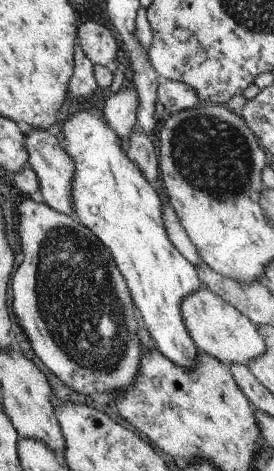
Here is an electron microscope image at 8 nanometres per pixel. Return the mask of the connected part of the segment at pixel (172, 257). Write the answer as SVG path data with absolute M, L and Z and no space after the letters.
M81 102L79 106L78 111L61 124L64 151L74 164L70 182L71 216L88 228L110 252L129 291L137 315L143 319L143 324L149 336L153 338L156 349L173 364L189 370L196 363L196 354L199 350L187 334L179 305L183 296L192 293L201 284L196 268L169 242L162 225L161 201L155 193L155 188L143 176L139 167L127 158L123 142L113 129L109 128L102 112L87 102Z

